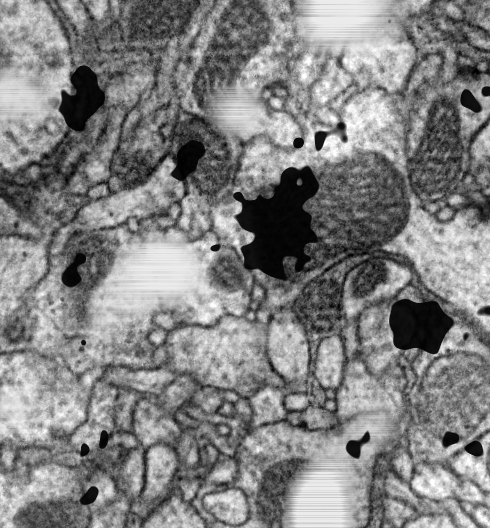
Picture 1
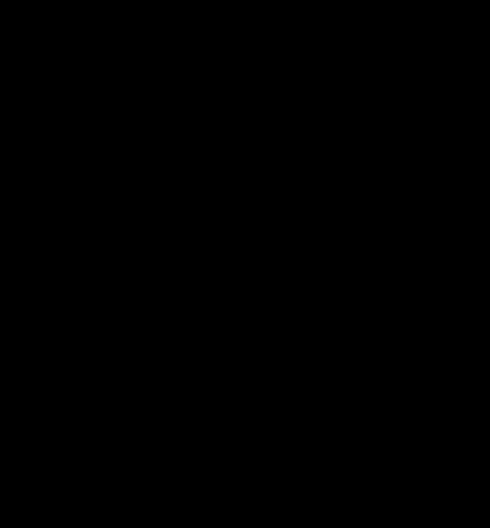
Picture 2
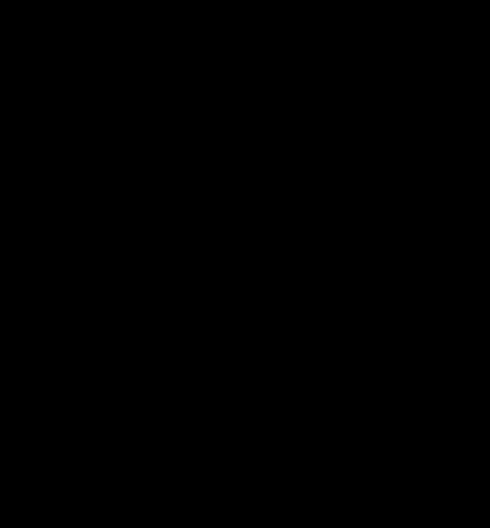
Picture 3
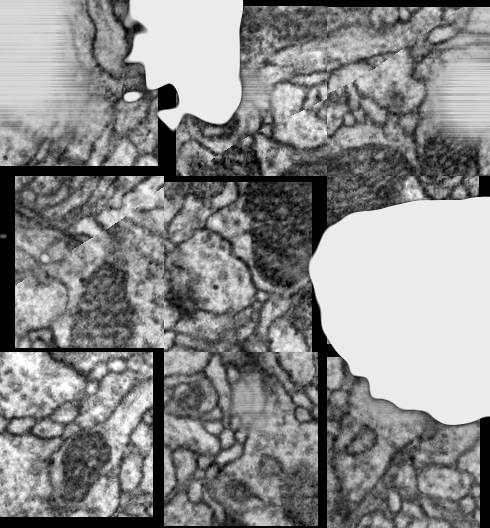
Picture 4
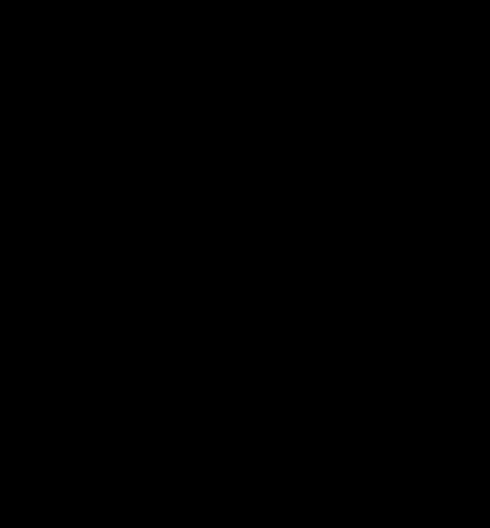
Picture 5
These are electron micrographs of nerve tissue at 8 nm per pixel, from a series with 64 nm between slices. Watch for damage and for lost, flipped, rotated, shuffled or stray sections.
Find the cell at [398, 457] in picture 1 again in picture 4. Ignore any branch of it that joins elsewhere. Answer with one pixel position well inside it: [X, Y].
[406, 477]

